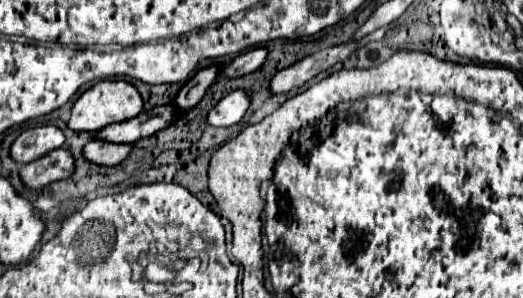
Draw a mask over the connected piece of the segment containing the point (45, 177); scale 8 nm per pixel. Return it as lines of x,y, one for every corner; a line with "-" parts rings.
62,148
26,164
24,168
20,168
18,174
26,188
38,190
56,180
70,178
72,172
74,172
74,158
66,148

